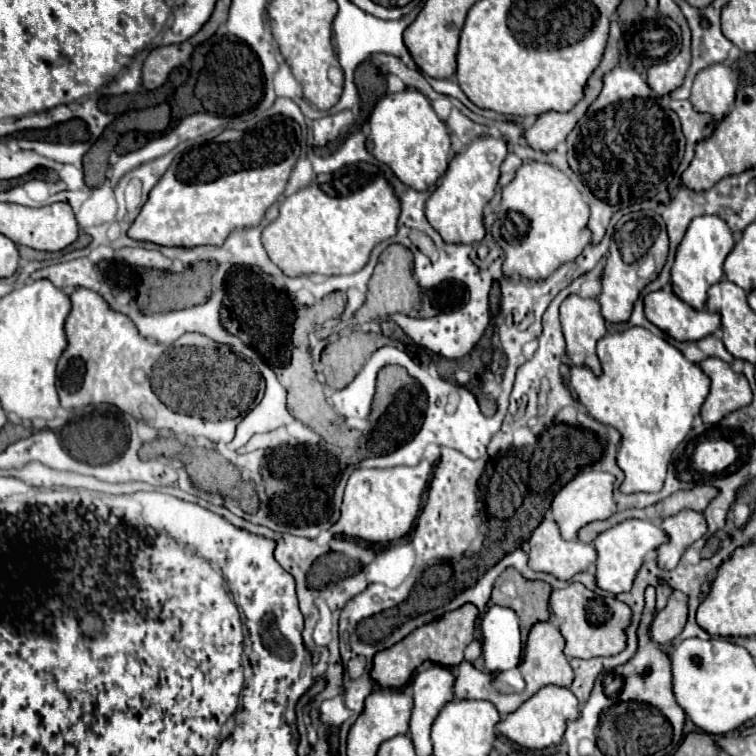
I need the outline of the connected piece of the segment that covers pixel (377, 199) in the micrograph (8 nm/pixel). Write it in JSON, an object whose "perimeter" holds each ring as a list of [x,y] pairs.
{"perimeter":[[[353,163],[317,179],[281,201],[279,217],[263,229],[269,259],[287,275],[349,275],[369,261],[373,247],[397,233],[401,207],[395,187],[373,163]]]}

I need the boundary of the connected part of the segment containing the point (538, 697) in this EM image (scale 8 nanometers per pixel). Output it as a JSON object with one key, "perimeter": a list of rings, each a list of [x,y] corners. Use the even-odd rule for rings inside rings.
{"perimeter":[[[547,685],[547,687],[539,689],[531,699],[527,699],[517,711],[513,711],[505,719],[501,719],[497,723],[497,731],[521,747],[545,749],[549,745],[559,743],[563,739],[567,723],[575,721],[577,717],[579,717],[579,703],[577,703],[577,697],[573,695],[573,691],[567,687]]]}

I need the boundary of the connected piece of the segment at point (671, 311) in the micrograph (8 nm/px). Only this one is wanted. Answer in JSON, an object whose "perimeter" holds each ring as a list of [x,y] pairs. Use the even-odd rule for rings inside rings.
{"perimeter":[[[653,291],[649,295],[645,295],[643,299],[645,303],[645,315],[647,319],[657,325],[661,331],[665,331],[669,337],[677,339],[677,341],[697,341],[703,339],[711,333],[715,333],[721,325],[721,319],[717,313],[709,313],[707,309],[693,309],[689,307],[685,301],[681,301],[673,291]]]}

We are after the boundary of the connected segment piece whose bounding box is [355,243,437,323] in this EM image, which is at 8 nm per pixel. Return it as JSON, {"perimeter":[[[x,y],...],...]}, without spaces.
{"perimeter":[[[389,245],[381,257],[379,257],[379,263],[373,271],[373,277],[369,281],[369,291],[367,291],[367,301],[365,305],[355,313],[355,323],[367,323],[367,321],[373,321],[373,319],[383,319],[387,315],[393,315],[393,313],[403,313],[403,315],[409,315],[409,317],[431,317],[437,313],[437,309],[429,303],[423,303],[421,301],[421,291],[419,291],[419,285],[415,283],[413,279],[413,255],[407,247],[403,245]]]}

